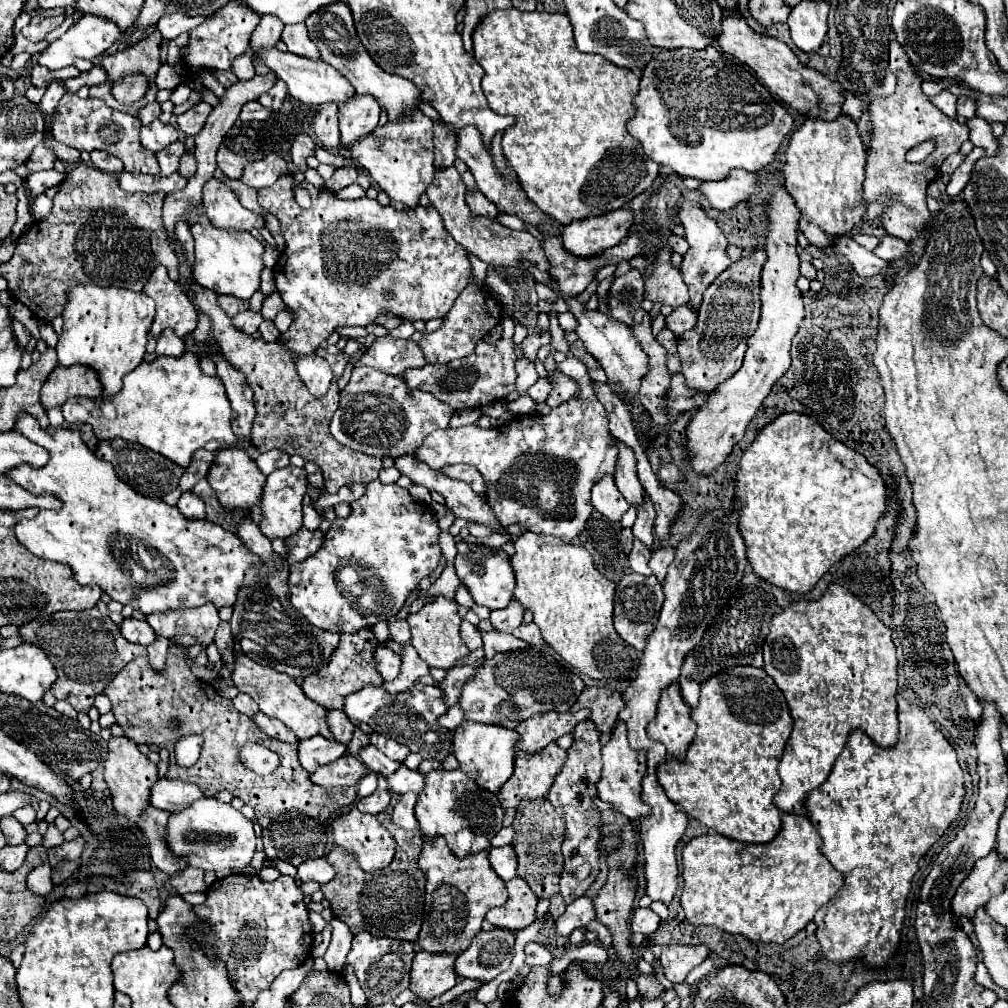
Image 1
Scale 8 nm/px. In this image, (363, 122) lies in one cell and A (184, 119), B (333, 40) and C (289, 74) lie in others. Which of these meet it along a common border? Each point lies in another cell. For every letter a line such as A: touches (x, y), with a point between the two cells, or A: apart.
A: apart
B: touches (369, 95)
C: touches (346, 99)

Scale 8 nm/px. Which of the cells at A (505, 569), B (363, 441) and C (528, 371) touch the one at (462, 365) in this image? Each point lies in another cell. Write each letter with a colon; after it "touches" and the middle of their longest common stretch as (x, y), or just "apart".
A: apart
B: touches (428, 392)
C: touches (515, 373)

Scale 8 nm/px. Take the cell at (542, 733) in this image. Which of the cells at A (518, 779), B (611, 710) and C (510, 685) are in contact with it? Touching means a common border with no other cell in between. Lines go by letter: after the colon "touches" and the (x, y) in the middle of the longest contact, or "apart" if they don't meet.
A: touches (536, 751)
B: touches (583, 708)
C: touches (542, 712)

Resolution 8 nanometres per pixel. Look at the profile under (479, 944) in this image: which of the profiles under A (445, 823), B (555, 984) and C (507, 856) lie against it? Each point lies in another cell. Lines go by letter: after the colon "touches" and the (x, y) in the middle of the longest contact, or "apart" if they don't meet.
A: apart
B: apart
C: apart

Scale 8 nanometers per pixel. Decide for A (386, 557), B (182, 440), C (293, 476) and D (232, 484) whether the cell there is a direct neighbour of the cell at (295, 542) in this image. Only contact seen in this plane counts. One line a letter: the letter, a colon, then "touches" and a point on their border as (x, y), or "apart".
A: touches (310, 555)
B: apart
C: touches (293, 534)
D: apart

